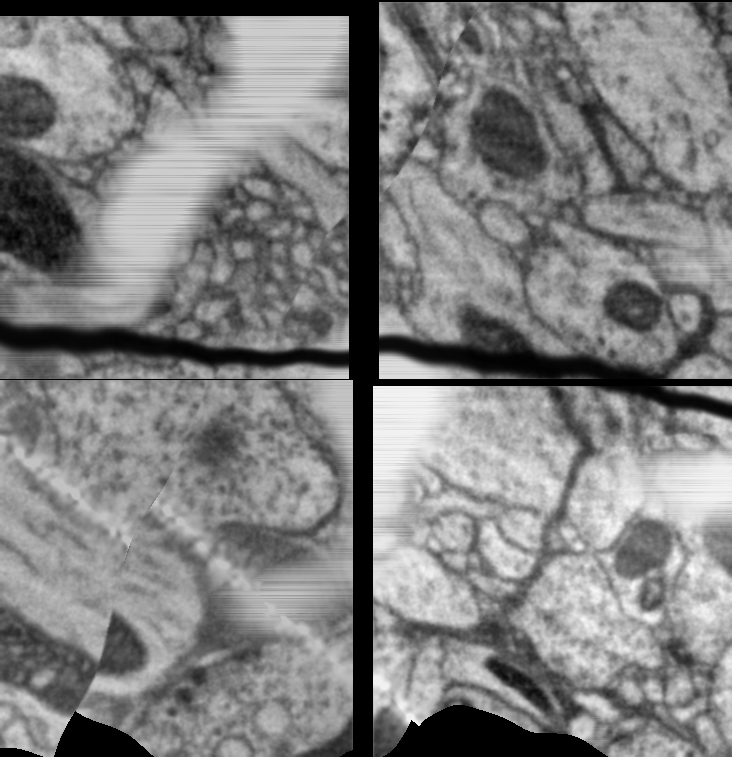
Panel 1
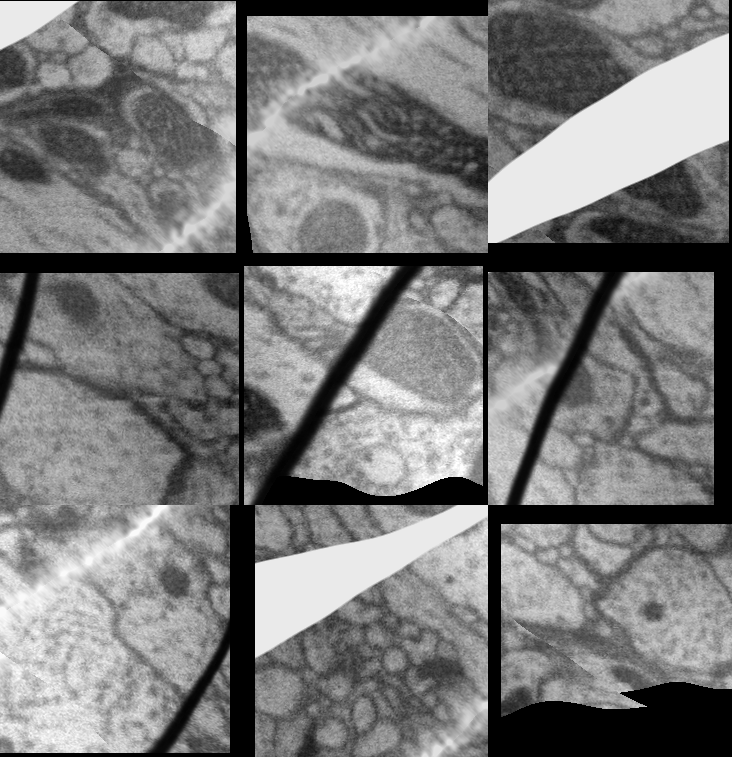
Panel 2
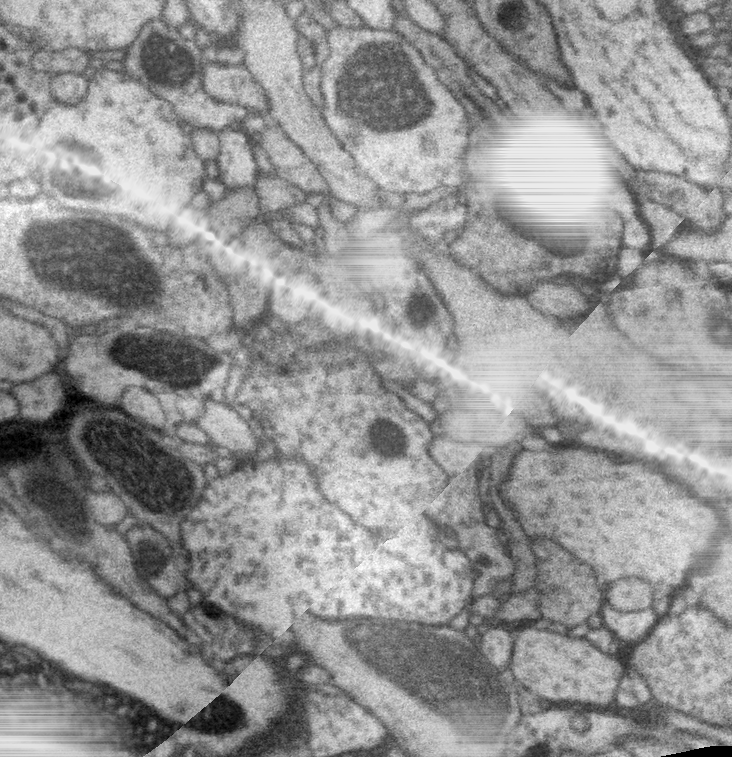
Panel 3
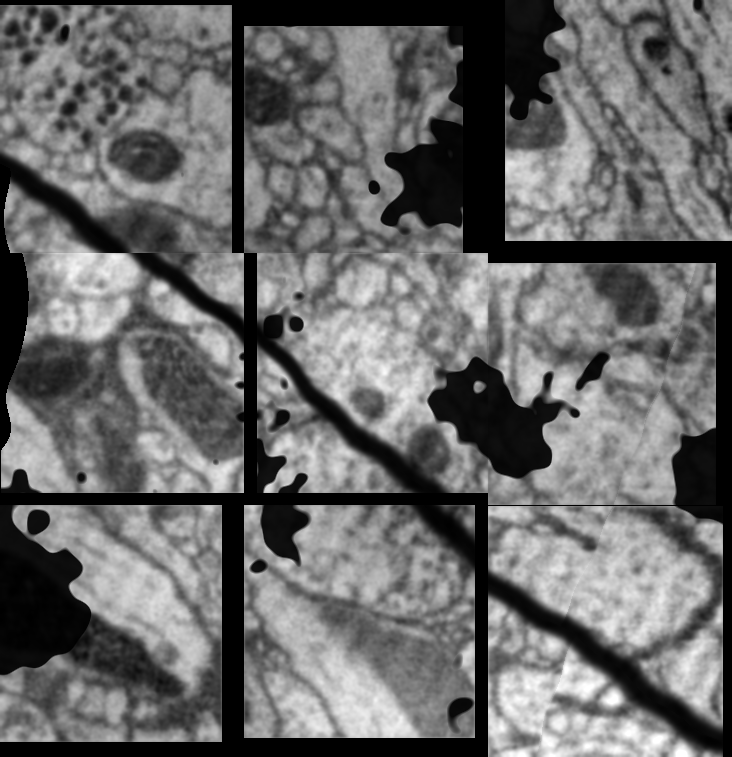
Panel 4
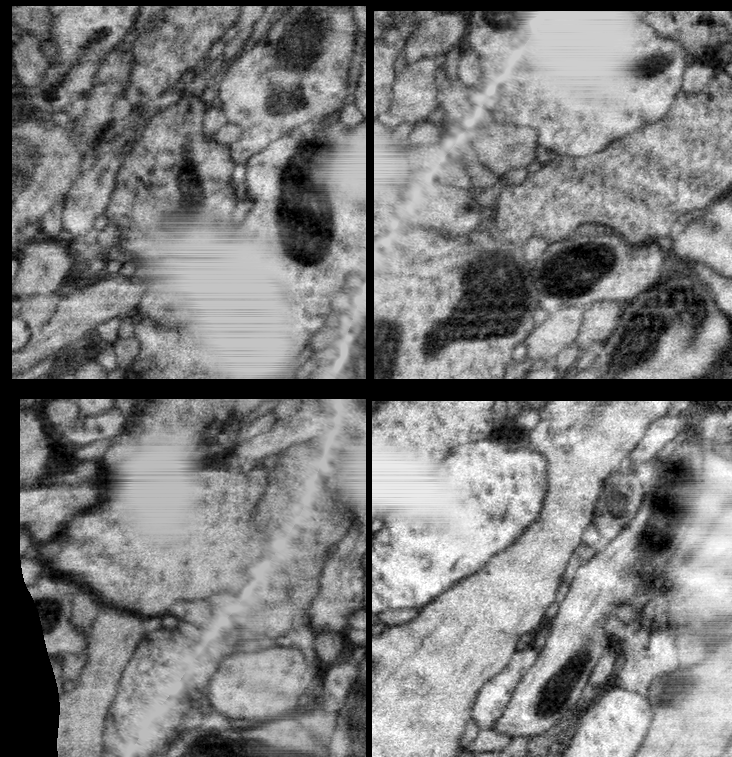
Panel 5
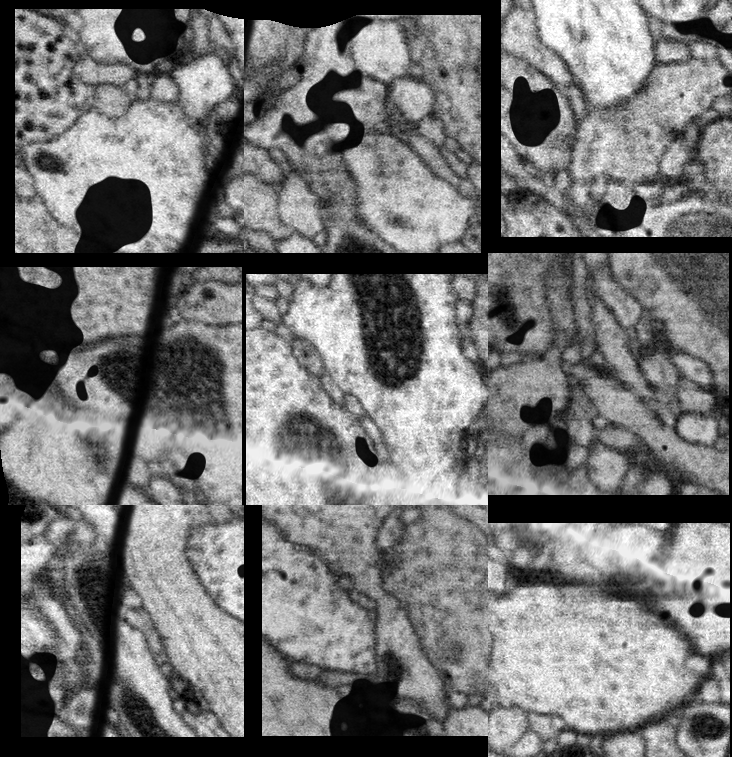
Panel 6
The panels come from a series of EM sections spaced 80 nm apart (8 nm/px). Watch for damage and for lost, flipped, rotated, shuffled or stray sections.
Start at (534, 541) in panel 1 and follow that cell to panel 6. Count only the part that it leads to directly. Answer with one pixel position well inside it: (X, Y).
(505, 726)

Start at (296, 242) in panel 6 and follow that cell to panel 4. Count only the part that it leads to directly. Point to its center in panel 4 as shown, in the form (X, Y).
(437, 251)

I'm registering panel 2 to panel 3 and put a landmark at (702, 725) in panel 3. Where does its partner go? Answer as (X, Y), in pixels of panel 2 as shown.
(675, 665)

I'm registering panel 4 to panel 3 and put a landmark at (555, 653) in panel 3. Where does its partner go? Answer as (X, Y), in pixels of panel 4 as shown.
(537, 687)

